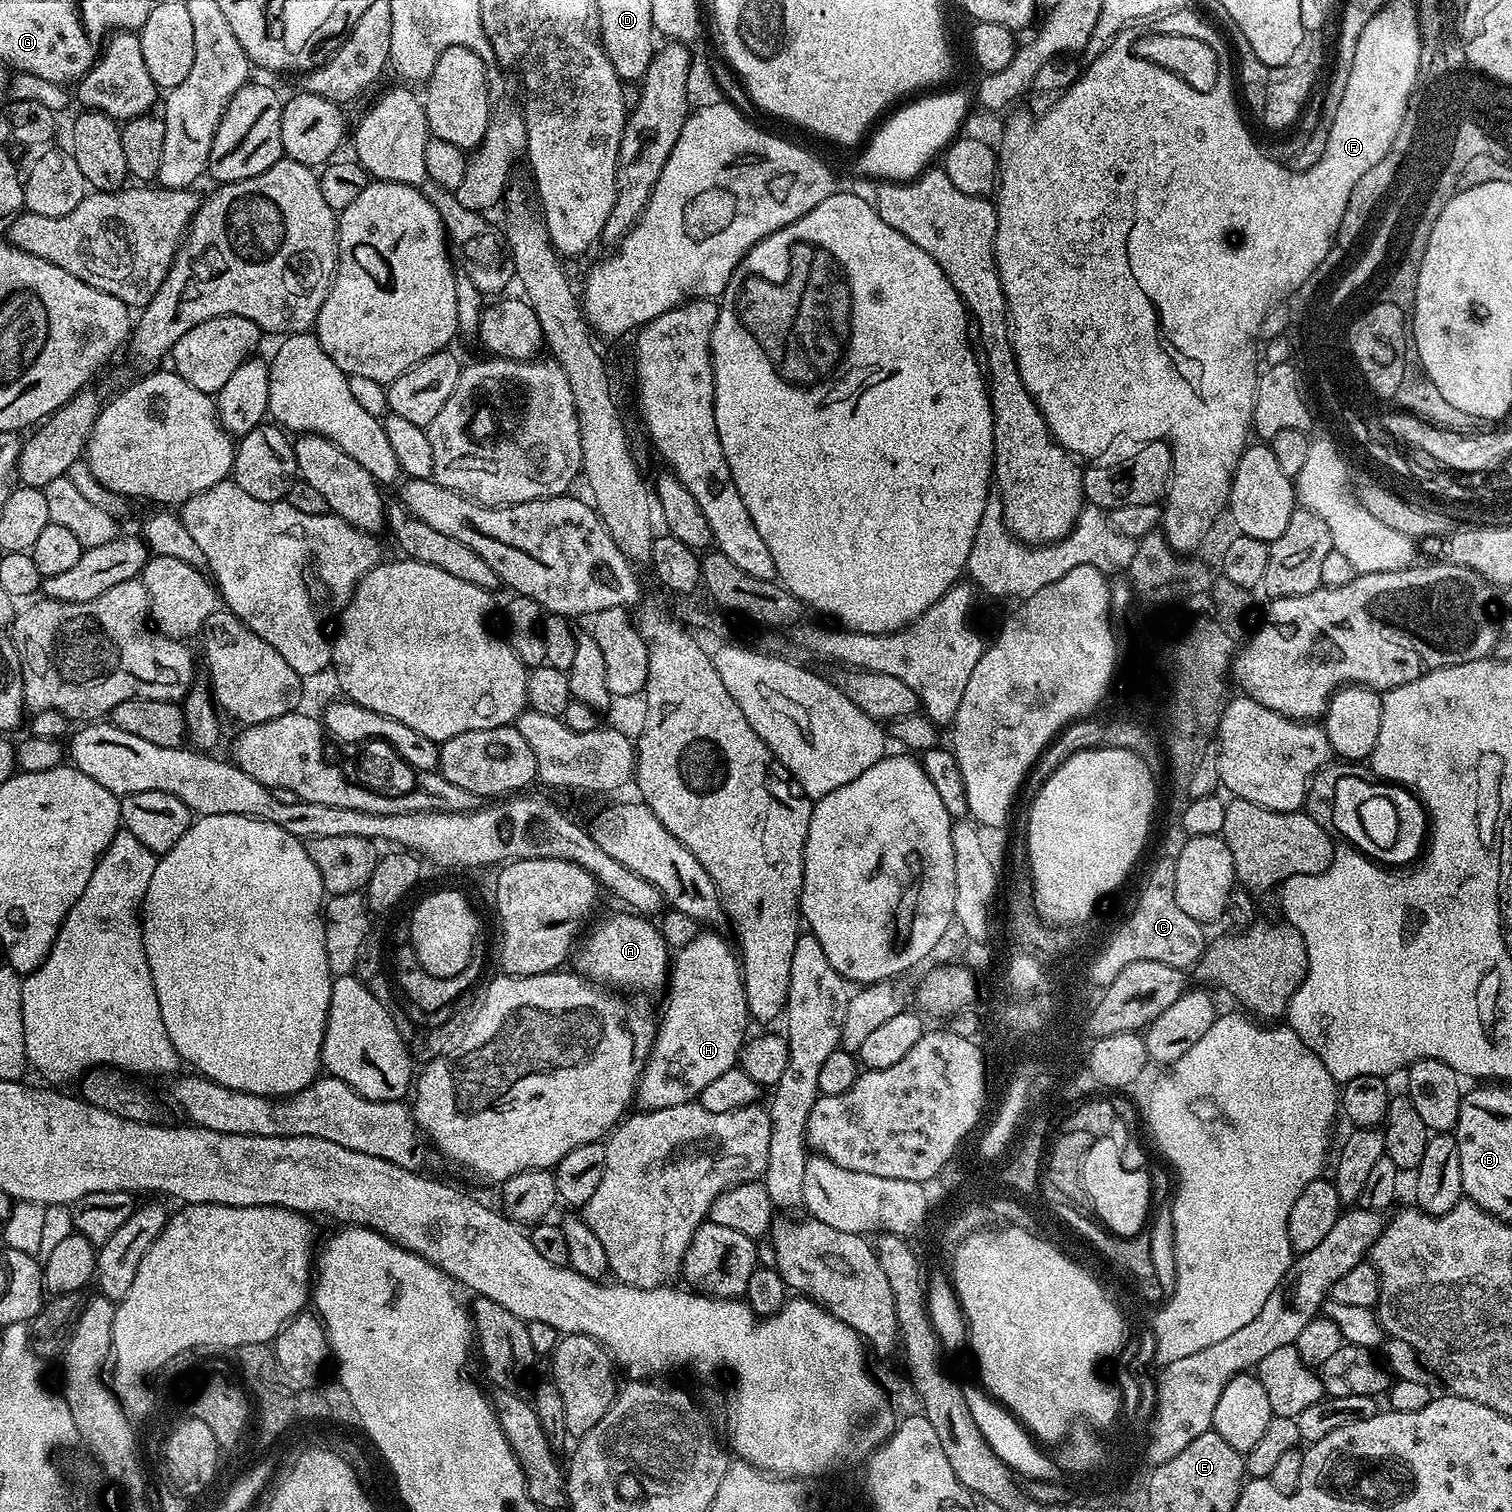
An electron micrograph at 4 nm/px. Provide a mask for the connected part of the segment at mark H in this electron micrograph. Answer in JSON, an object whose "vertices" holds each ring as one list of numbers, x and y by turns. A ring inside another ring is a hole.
{"vertices":[[701,930,684,948,675,953,670,964,670,989,668,1010,659,1019,656,1041,644,1061,644,1073,636,1084,635,1103,643,1111,653,1112,670,1106,693,1103,714,1078,726,1074,726,1070,737,1067,740,1050,749,1035,748,1003,744,989,744,973,738,952,727,944,716,930]]}

